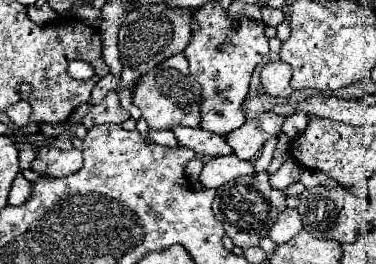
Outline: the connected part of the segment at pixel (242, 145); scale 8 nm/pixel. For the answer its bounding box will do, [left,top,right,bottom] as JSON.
[226,112,284,160]

